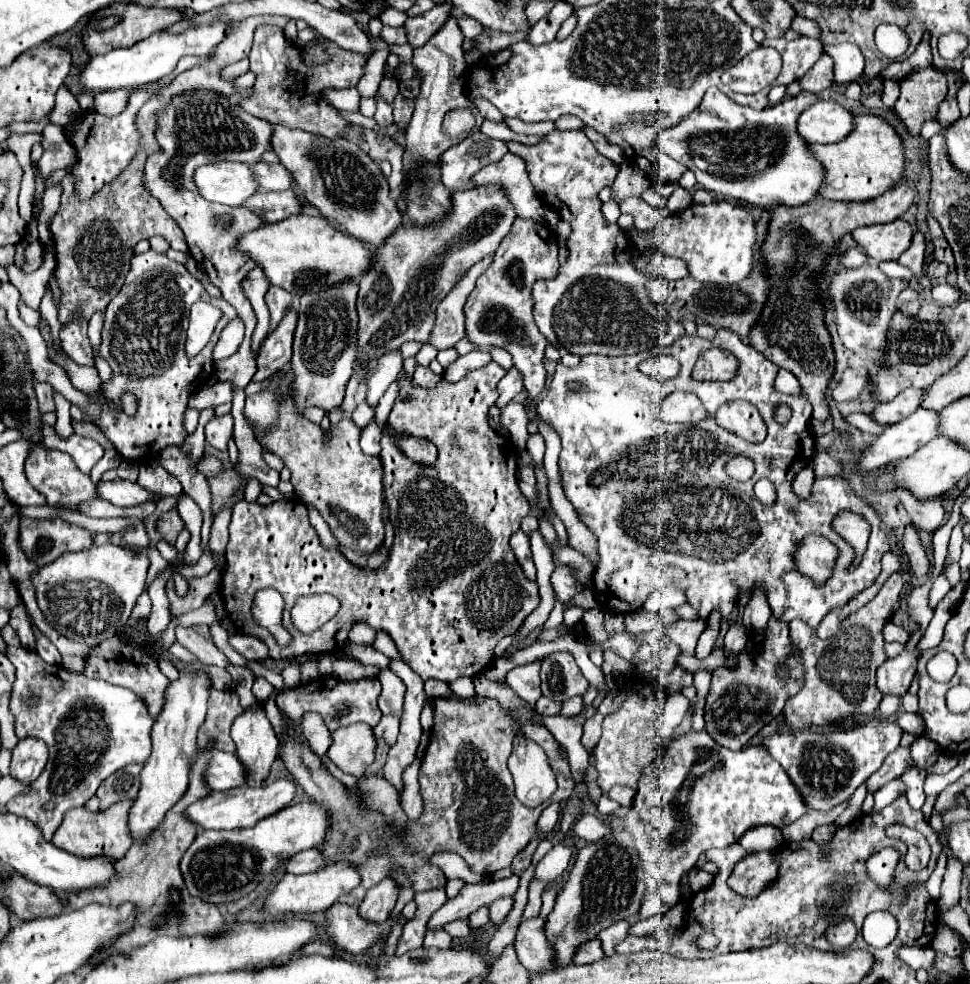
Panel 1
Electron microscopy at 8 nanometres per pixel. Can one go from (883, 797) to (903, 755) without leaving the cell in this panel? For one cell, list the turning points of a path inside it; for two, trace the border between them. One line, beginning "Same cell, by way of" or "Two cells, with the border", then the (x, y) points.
Two cells, with the border (874, 794), (883, 785), (888, 784), (888, 782), (891, 782), (892, 780), (899, 779)

